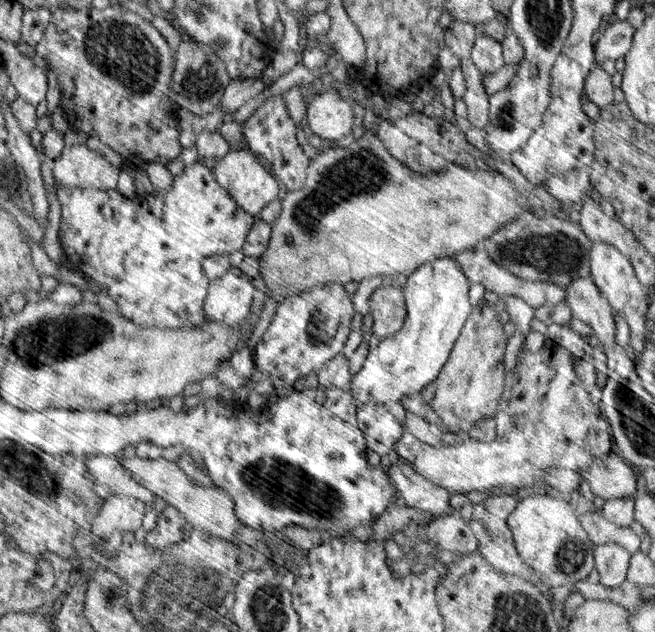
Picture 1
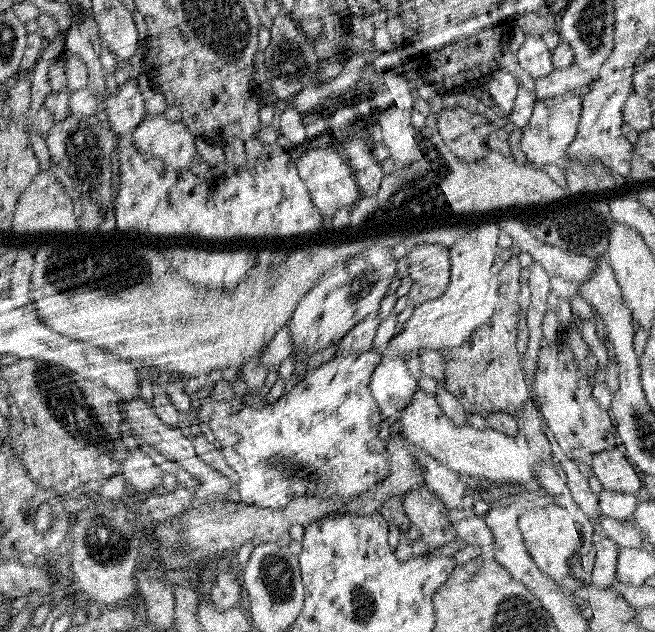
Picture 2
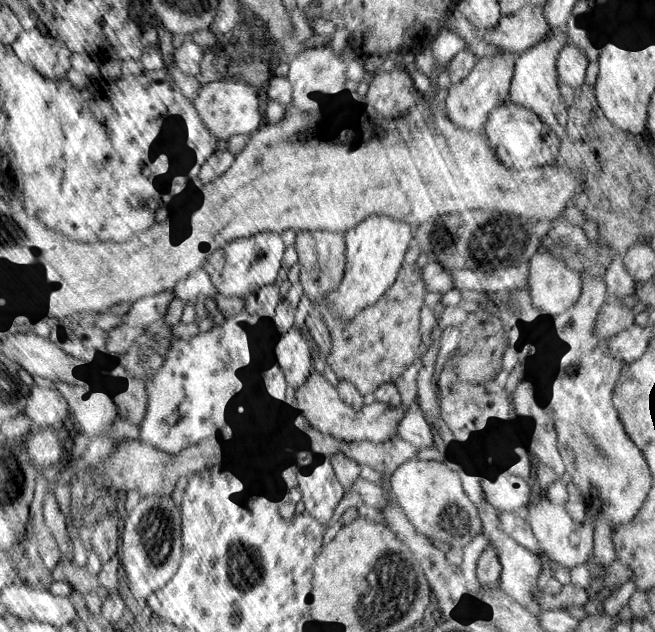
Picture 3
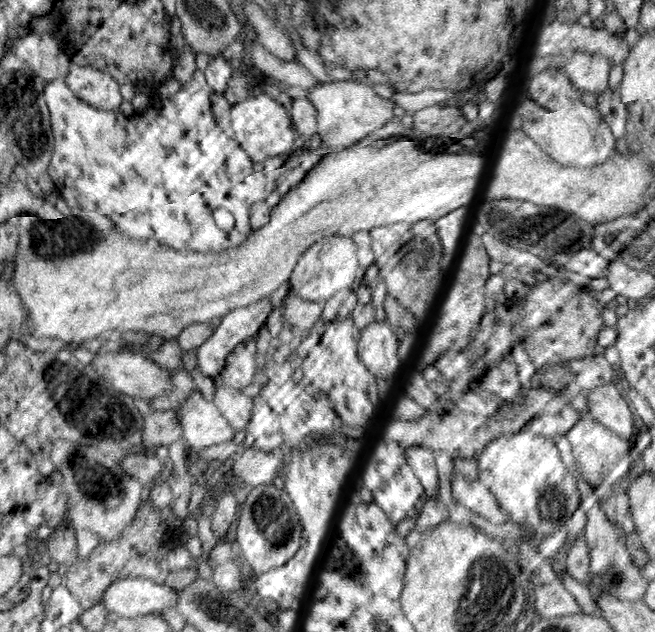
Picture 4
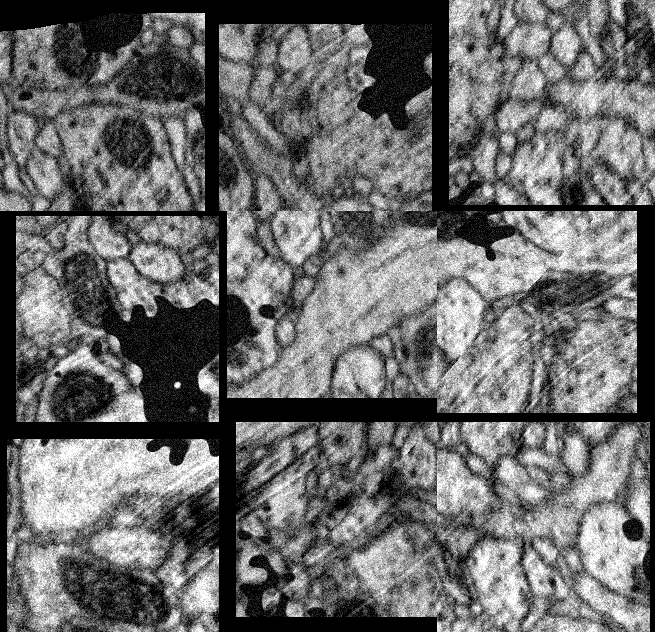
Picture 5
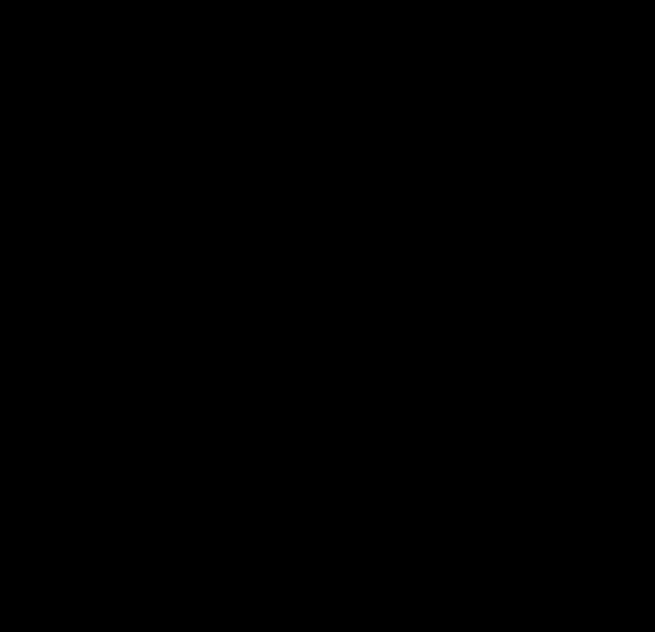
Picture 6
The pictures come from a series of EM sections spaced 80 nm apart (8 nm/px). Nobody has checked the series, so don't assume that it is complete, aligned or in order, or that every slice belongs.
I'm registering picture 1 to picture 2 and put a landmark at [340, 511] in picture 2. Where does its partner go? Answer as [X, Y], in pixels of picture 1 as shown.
[333, 534]

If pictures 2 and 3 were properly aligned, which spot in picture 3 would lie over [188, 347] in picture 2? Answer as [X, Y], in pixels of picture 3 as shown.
[87, 290]

